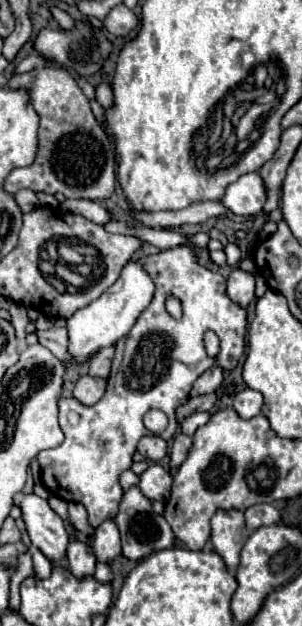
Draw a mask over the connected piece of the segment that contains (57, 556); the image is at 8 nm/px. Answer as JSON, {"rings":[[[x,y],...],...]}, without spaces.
{"rings":[[[33,493],[21,499],[21,511],[33,547],[39,549],[51,563],[59,563],[69,545],[63,519],[49,507],[45,499]]]}

